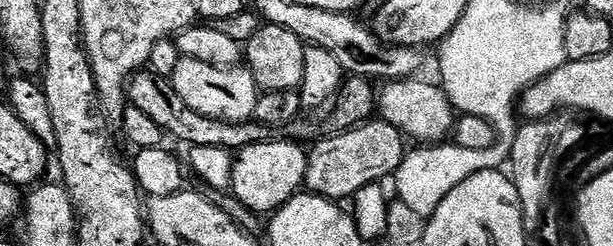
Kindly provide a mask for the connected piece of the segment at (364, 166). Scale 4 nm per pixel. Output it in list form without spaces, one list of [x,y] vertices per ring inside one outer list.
[[[370,119],[354,129],[328,136],[308,150],[304,188],[338,203],[344,202],[344,197],[352,199],[363,187],[384,182],[384,177],[392,178],[407,152],[405,134],[380,119]]]

